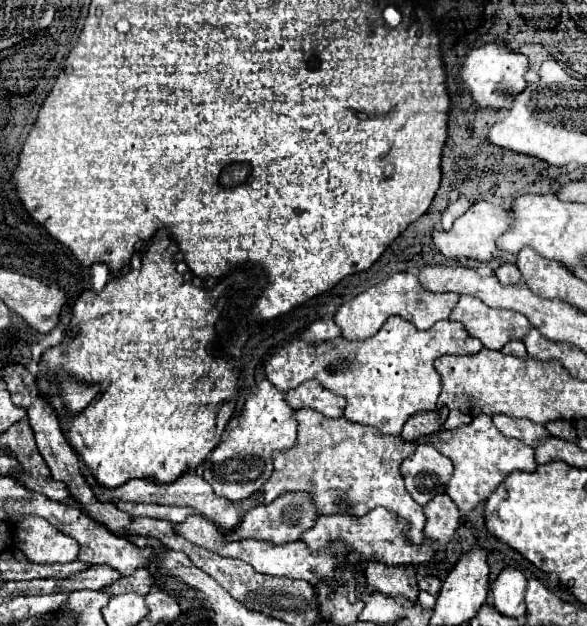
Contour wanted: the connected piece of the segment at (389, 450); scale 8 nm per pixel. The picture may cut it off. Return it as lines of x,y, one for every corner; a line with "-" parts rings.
298,409
294,419
298,421
298,441
292,449
274,455
272,477
264,483
264,505
272,503
278,495
302,491
312,497
320,515
340,513
362,517
374,507
386,507
408,521
406,539
412,545
434,545
424,535
424,511
404,489
404,479
398,469
418,447
414,441
404,441
394,435
384,437
372,427
350,423
344,417
328,419
312,409

